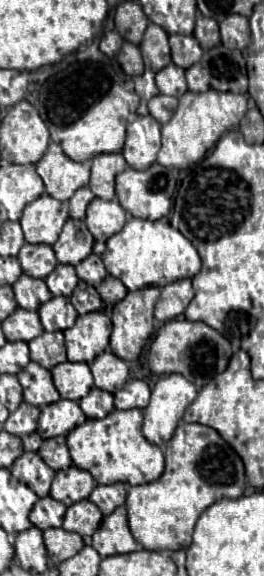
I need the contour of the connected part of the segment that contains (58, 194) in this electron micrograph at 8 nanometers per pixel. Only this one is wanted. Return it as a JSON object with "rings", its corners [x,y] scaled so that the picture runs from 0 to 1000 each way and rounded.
{"rings":[[[189,250],[174,267],[136,285],[152,309],[167,313],[174,333],[212,347],[265,347],[273,337],[326,323],[341,313],[348,281],[280,281],[242,271],[220,250]]]}

